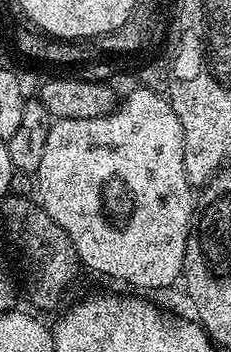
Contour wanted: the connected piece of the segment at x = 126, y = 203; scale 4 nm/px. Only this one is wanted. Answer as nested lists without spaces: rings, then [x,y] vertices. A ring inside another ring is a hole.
[[[135,94],[133,98],[124,97],[111,113],[100,118],[89,120],[52,121],[49,141],[45,143],[45,156],[41,159],[41,168],[37,171],[37,195],[45,213],[73,240],[73,248],[77,252],[80,263],[107,278],[116,278],[119,282],[128,282],[131,286],[140,286],[143,290],[155,290],[158,286],[167,286],[170,282],[178,283],[183,272],[187,235],[191,232],[193,218],[193,187],[185,176],[185,160],[183,159],[183,135],[179,133],[179,124],[171,112],[151,94]]]

